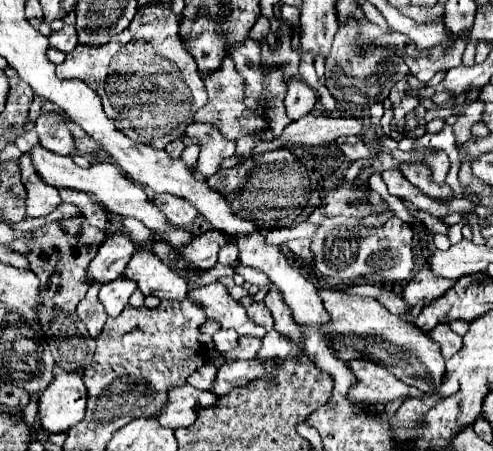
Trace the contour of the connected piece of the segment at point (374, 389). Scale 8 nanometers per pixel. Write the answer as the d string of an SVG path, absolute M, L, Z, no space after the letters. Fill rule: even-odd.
M354 359L347 362L356 376L356 383L351 387L348 397L352 401L392 403L398 397L420 397L422 391L416 387L404 385L384 366L376 365L366 359Z

